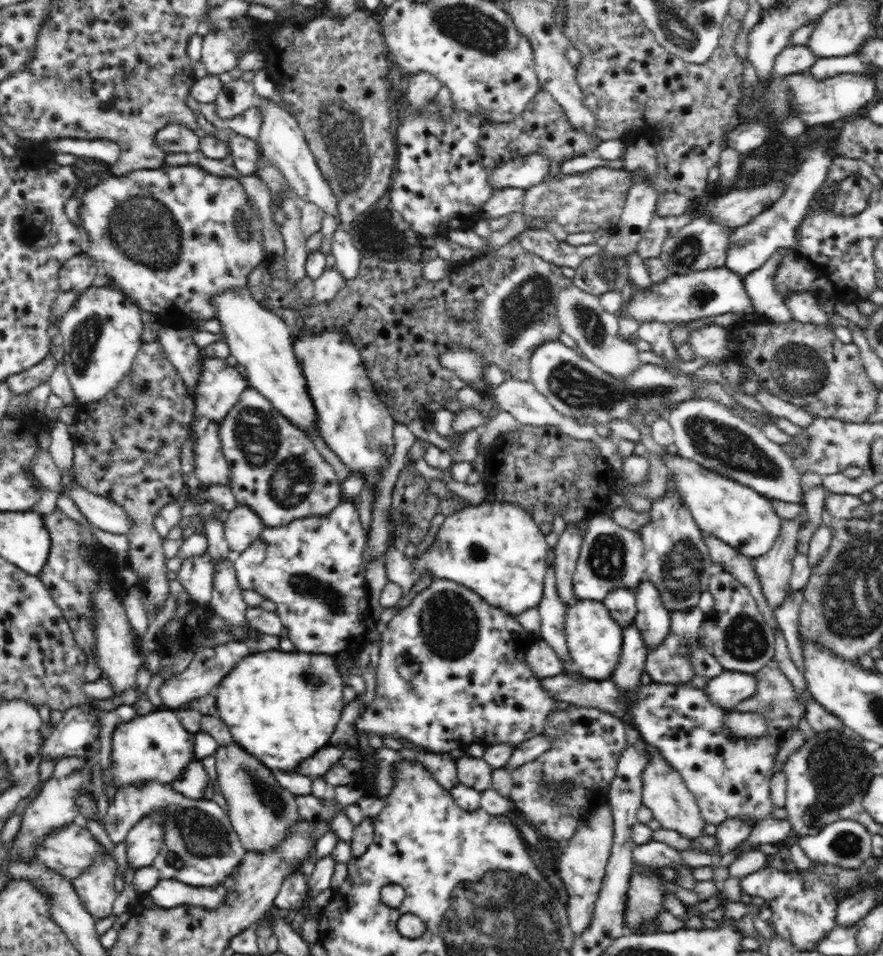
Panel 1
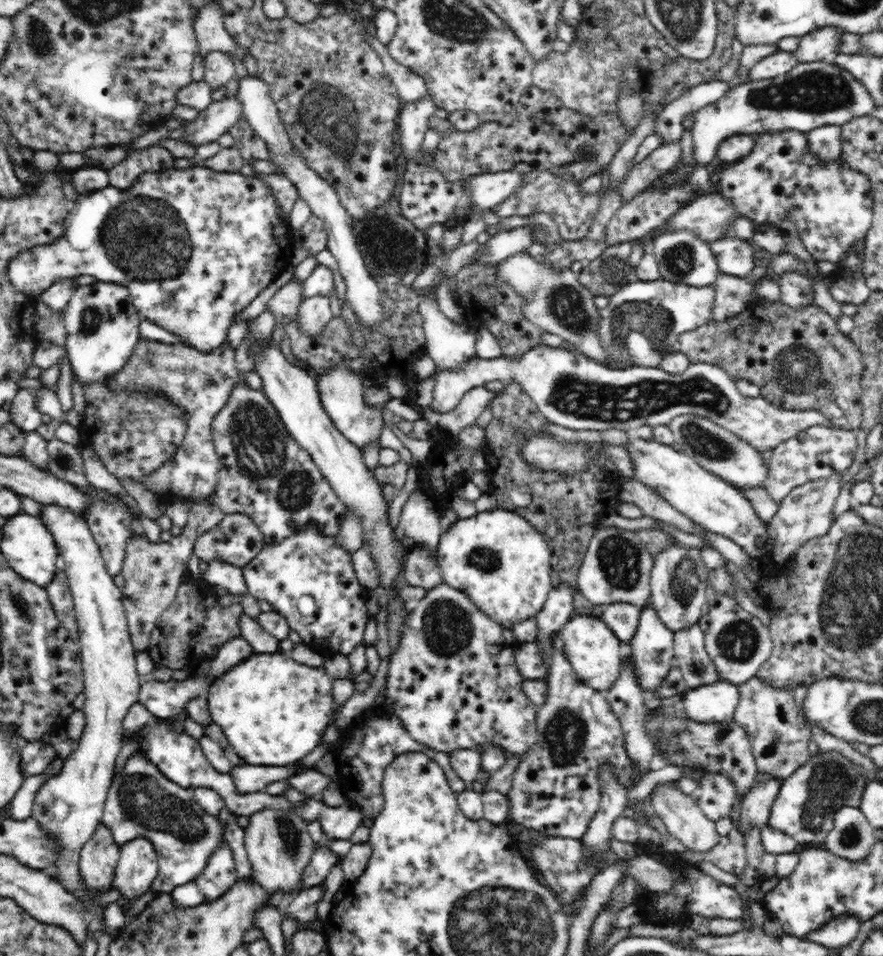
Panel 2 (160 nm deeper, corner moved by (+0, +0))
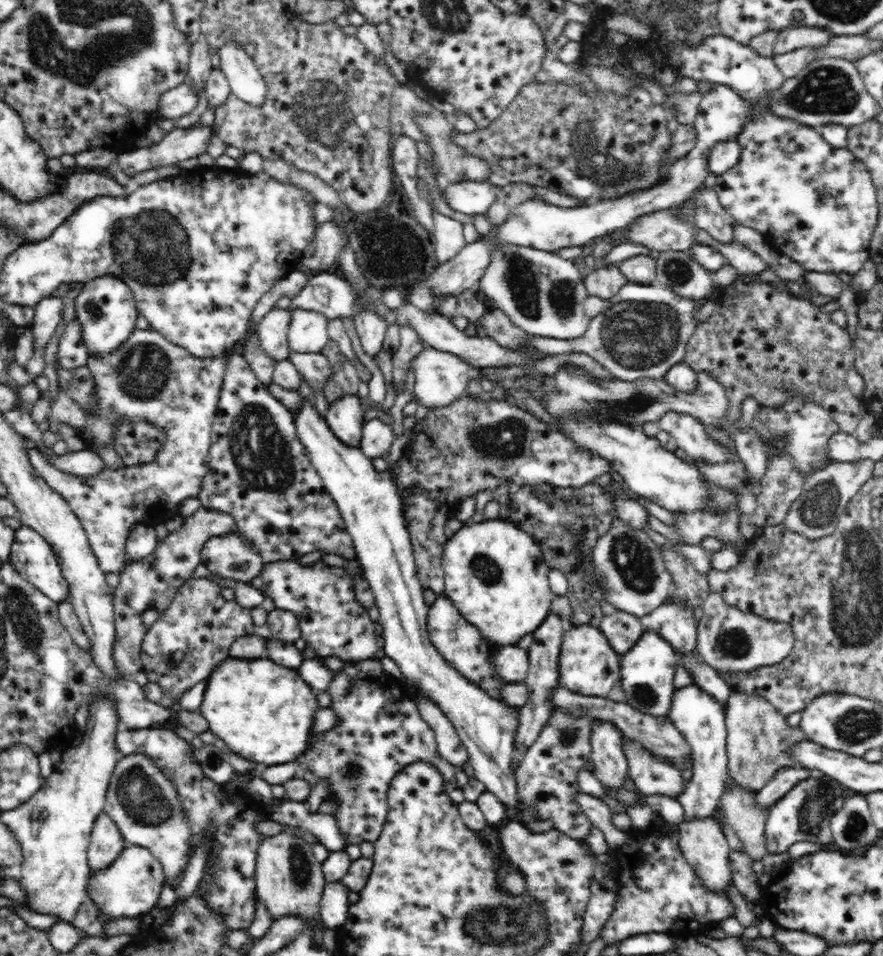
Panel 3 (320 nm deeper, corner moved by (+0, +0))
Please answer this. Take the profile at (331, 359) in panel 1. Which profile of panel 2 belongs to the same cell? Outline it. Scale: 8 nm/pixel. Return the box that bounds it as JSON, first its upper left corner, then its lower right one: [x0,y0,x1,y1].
[316,366,383,450]

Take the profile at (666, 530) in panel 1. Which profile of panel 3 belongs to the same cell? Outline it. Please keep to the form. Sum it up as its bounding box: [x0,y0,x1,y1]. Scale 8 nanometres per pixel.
[640,596,697,657]

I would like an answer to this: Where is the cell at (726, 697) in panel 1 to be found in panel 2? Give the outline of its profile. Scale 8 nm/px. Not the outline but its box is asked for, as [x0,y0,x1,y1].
[681,680,740,724]

